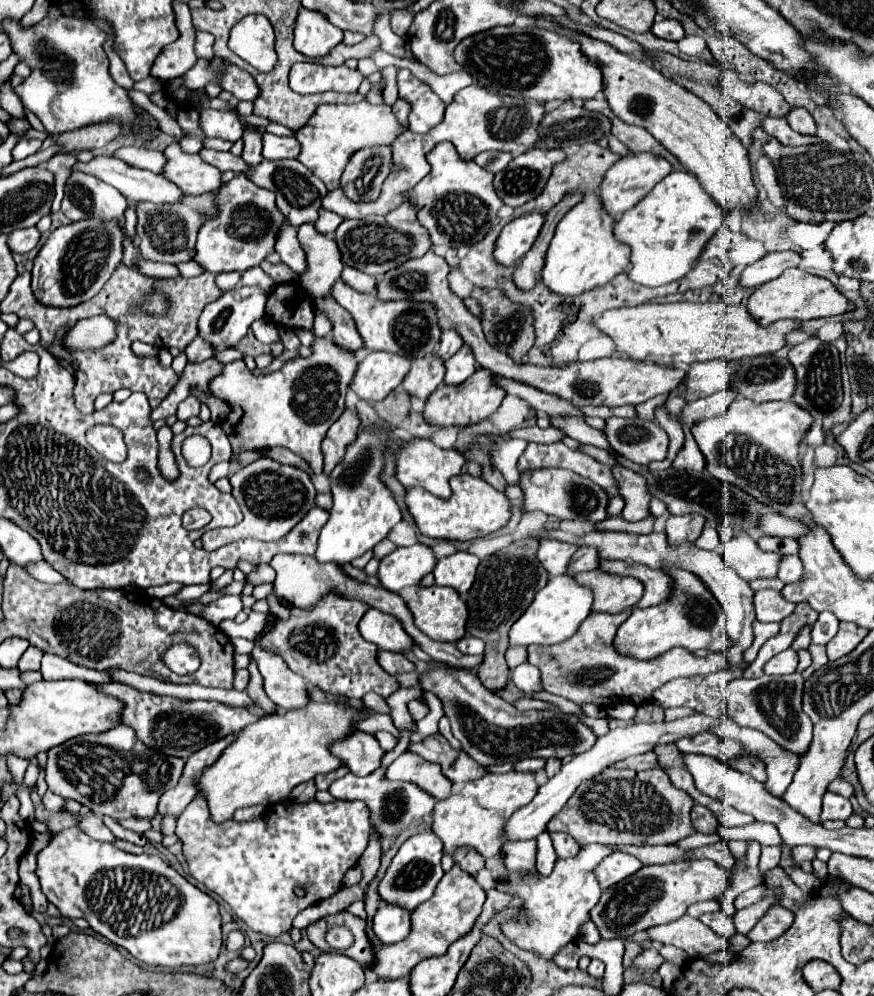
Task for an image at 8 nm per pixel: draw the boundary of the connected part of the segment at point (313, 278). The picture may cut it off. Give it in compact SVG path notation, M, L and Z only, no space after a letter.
M301 224L297 238L307 256L307 272L299 276L299 286L313 298L329 294L343 270L341 252L335 240L319 234L313 224Z

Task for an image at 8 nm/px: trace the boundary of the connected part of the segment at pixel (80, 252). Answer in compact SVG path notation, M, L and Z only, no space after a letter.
M79 220L53 230L33 266L33 294L47 306L77 306L93 298L123 258L123 232L117 220Z

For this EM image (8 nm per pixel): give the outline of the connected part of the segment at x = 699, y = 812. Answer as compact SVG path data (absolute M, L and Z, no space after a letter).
M693 806L691 824L695 832L701 832L701 834L713 834L719 826L713 812L709 812L709 808L703 808L703 806Z

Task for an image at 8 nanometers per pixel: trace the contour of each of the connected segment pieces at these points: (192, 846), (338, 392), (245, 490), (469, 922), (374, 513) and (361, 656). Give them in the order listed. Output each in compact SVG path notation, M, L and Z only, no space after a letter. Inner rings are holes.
M203 792L191 800L191 804L179 814L177 838L183 842L183 856L189 864L191 876L205 884L211 892L221 896L231 910L253 930L265 936L279 936L283 932L291 930L293 918L305 910L307 906L325 900L333 896L341 888L341 880L349 868L353 868L363 850L367 848L369 836L371 836L371 822L369 822L369 808L365 802L327 802L321 804L317 800L309 802L293 802L285 800L279 804L273 804L265 816L255 820L227 820L223 824L215 824L211 816L207 814L207 800ZM295 886L305 888L305 896L295 896Z
M319 338L313 342L313 354L309 358L295 358L287 364L283 364L281 370L269 372L265 376L253 376L243 360L235 360L231 364L223 366L223 372L211 380L211 394L225 400L231 406L231 414L223 422L223 430L229 436L229 442L233 446L233 458L231 464L237 466L237 452L241 450L265 450L283 446L289 448L293 454L301 456L315 474L323 472L323 452L321 442L325 438L325 432L329 426L343 414L345 410L345 392L347 386L355 374L355 356L351 352L345 352L343 348L335 346L327 338Z
M259 458L247 468L241 468L229 478L233 486L233 498L241 506L243 520L231 528L215 528L203 534L203 548L217 550L229 542L241 538L255 540L279 540L283 538L313 506L315 506L315 488L307 476L307 472L279 464L271 458Z
M457 864L445 872L445 876L439 880L433 896L419 904L417 910L413 910L411 916L411 934L395 944L383 946L377 952L377 962L373 964L373 970L383 980L397 980L407 978L413 966L417 966L421 960L445 954L447 948L461 936L465 936L471 928L477 916L481 914L485 902L485 890L475 882L475 878L467 872L463 872Z
M383 422L381 428L361 430L355 442L347 446L343 460L329 474L333 508L327 524L321 528L319 546L315 554L319 562L339 564L359 558L377 542L381 542L389 534L389 530L401 520L401 510L395 502L395 496L381 480L381 472L385 468L385 452L393 450L389 442L391 430L393 428L389 428L387 422Z
M275 592L267 596L269 614L277 618L277 622L259 636L259 644L287 662L287 666L303 676L309 684L319 686L323 692L333 696L345 696L349 700L359 700L367 692L377 692L387 698L395 690L399 690L395 678L391 678L377 664L375 644L365 642L357 630L361 616L369 610L369 604L359 600L341 598L335 592L325 594L315 608L291 608L283 606Z

